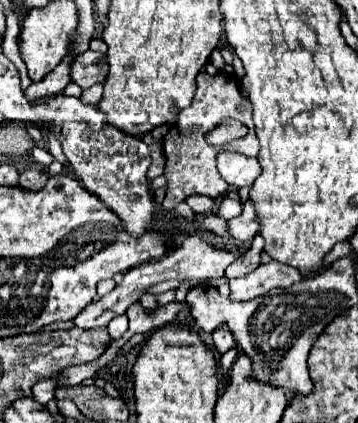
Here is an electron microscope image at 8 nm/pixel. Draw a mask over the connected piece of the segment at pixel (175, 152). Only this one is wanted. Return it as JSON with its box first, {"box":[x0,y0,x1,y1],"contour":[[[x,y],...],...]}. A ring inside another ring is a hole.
{"box":[163,70,259,210],"contour":[[[201,70],[197,74],[197,90],[193,96],[193,102],[183,108],[177,116],[177,122],[169,128],[169,132],[163,136],[163,154],[165,154],[165,170],[163,176],[167,178],[167,188],[165,188],[165,200],[163,200],[163,210],[173,210],[183,198],[191,194],[205,194],[209,198],[223,196],[229,190],[229,184],[219,176],[217,172],[217,148],[211,148],[205,142],[205,132],[215,128],[223,118],[235,118],[241,124],[249,128],[249,134],[245,138],[239,138],[235,142],[229,142],[223,146],[223,150],[239,152],[245,156],[257,156],[259,152],[259,140],[255,136],[255,126],[251,118],[251,104],[249,100],[241,94],[241,86],[233,74],[217,72],[217,74],[207,74]]]}

